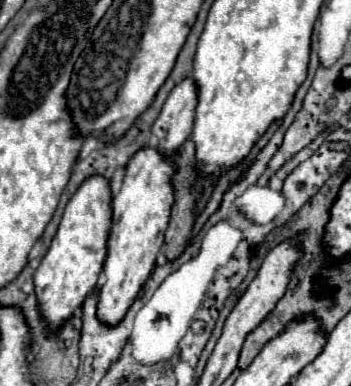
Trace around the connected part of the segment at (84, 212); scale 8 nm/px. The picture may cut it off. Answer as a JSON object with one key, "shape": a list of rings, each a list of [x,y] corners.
{"shape":[[[103,175],[87,177],[77,193],[69,199],[57,235],[51,241],[47,255],[33,275],[39,309],[45,315],[51,329],[63,325],[77,307],[83,305],[85,297],[95,289],[99,273],[107,257],[107,241],[111,231],[111,185]]]}

